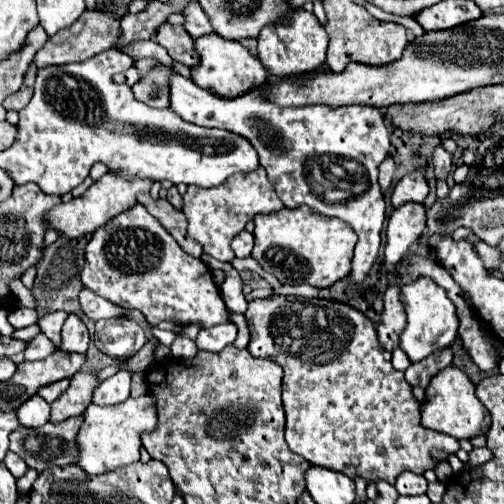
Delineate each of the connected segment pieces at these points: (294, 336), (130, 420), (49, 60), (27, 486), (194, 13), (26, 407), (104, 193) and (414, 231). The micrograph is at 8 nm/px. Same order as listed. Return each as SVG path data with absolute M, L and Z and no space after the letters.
M272 295L268 299L252 299L244 317L250 329L248 351L252 357L272 359L284 369L284 381L288 381L288 389L282 389L286 443L312 465L328 467L348 477L362 475L368 481L384 479L394 483L402 471L422 475L446 459L448 453L460 449L454 437L422 427L420 403L412 395L412 387L404 379L404 373L392 367L392 355L378 345L372 321L358 309L332 299Z
M144 393L140 397L128 397L124 403L112 405L112 407L100 407L90 405L84 411L84 423L78 433L78 445L80 445L80 459L78 465L86 473L106 473L114 471L118 467L128 467L136 461L140 461L140 437L144 433L152 433L158 425L158 413L156 413L156 401L152 401L150 393Z
M86 9L68 29L62 29L60 33L56 33L46 41L46 45L36 53L34 63L40 69L46 65L64 65L64 63L84 61L94 57L96 53L114 49L118 39L120 39L120 19L114 13L100 11L100 9Z
M29 468L23 477L17 479L18 493L28 494L30 492L30 489L32 489L32 485L37 479L38 475L39 474L35 469Z
M190 3L182 13L188 17L183 26L191 37L196 39L196 37L212 33L212 25L210 25L206 13L202 11L200 3Z
M34 395L32 399L28 399L18 407L18 419L24 427L32 427L32 429L42 427L50 419L50 405L42 397Z
M106 173L102 179L92 183L92 187L84 195L48 211L46 219L52 229L56 229L58 233L62 233L66 237L74 239L74 237L82 237L82 235L92 235L100 225L106 225L112 217L132 209L132 205L138 203L136 197L140 193L150 193L152 185L154 185L154 181L148 181L148 179L126 179L120 173Z
M422 203L400 205L392 211L386 229L386 247L384 247L384 265L388 273L394 271L394 265L402 261L408 249L420 239L426 229L426 207Z

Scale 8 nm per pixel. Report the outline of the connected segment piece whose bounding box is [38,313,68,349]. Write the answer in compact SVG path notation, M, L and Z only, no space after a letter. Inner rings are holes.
M46 313L38 321L42 333L56 345L56 349L60 349L60 329L62 329L62 323L66 317L68 317L66 313Z

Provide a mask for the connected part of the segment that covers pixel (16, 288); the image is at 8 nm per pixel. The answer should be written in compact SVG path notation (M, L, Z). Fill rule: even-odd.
M14 279L10 282L10 291L15 300L28 308L35 308L36 303L32 296L31 291L24 286L20 279Z

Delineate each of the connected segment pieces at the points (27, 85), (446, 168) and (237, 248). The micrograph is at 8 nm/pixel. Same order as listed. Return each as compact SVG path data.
M30 63L28 71L26 71L26 75L24 75L24 83L22 83L22 87L20 87L16 93L8 95L8 97L4 99L4 103L2 103L2 107L4 107L4 109L14 109L14 111L22 109L22 107L30 101L30 97L32 97L34 77L36 77L36 67Z
M436 147L434 167L436 167L436 179L446 179L452 173L452 155L444 147Z
M240 231L232 241L232 249L234 249L236 257L248 257L252 247L254 247L254 235L248 231Z

